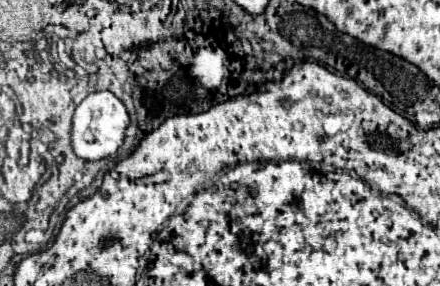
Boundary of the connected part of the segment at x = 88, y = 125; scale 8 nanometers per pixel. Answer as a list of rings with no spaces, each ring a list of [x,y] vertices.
[[[97,91],[87,95],[75,109],[73,129],[71,129],[71,147],[73,153],[85,161],[99,161],[117,153],[123,143],[123,133],[129,123],[125,105],[109,91]]]

